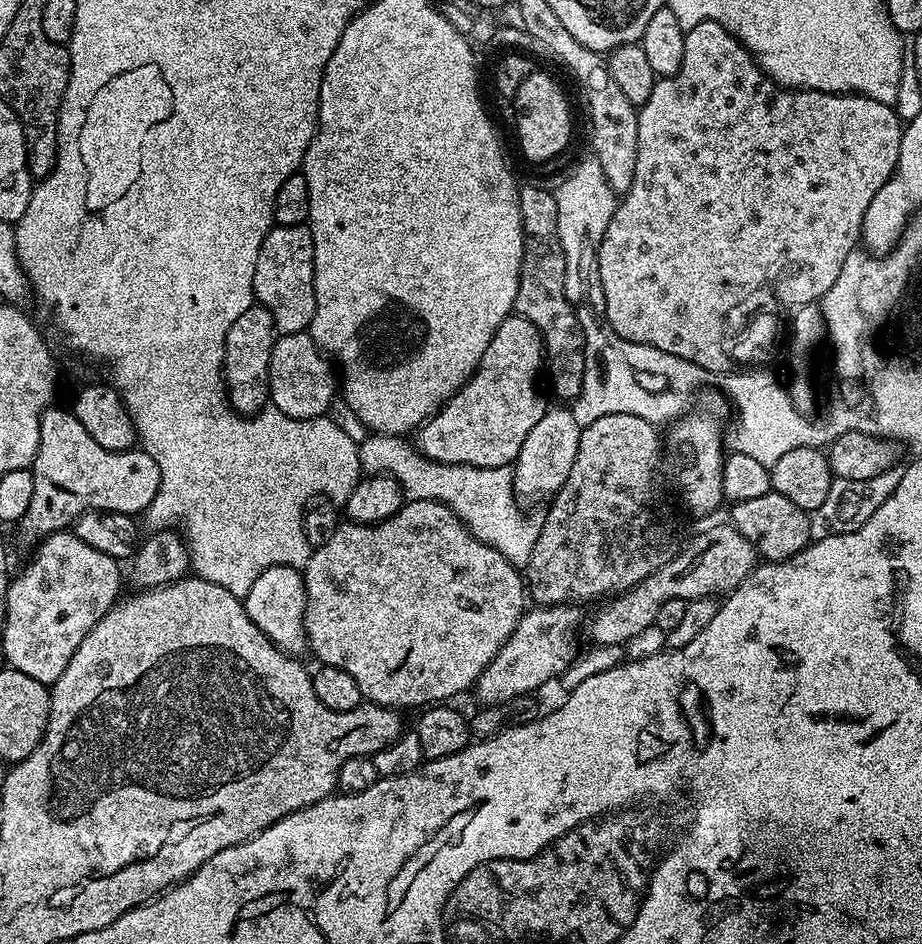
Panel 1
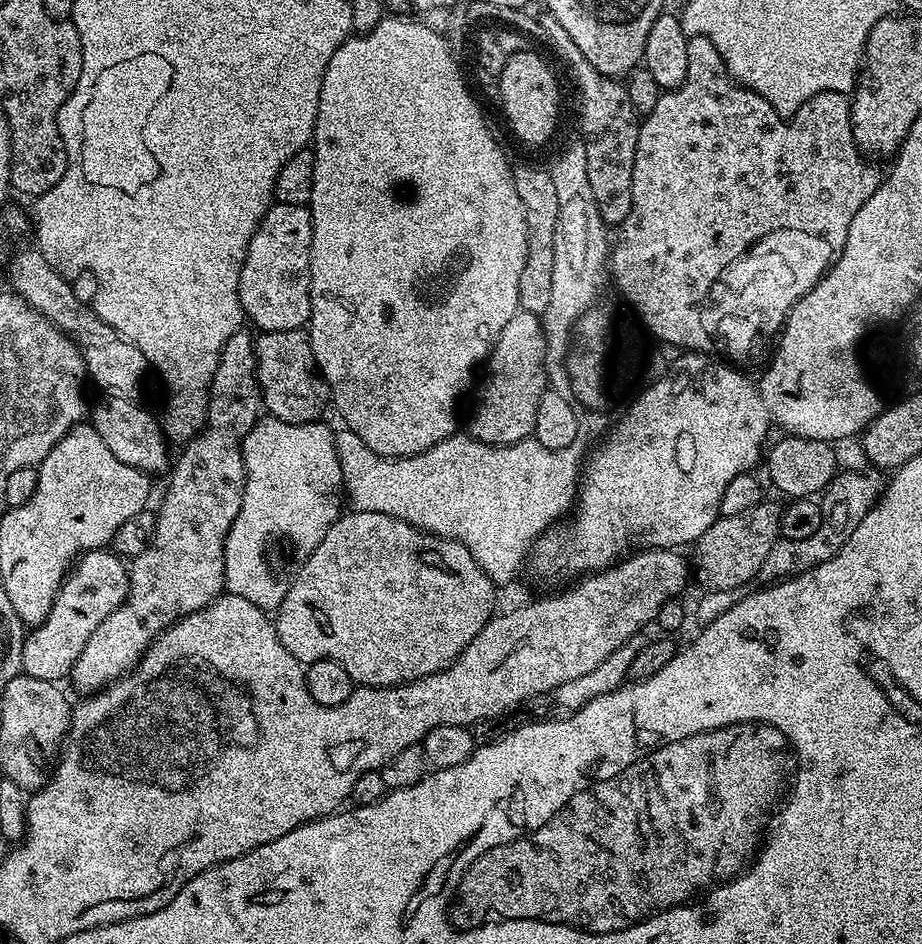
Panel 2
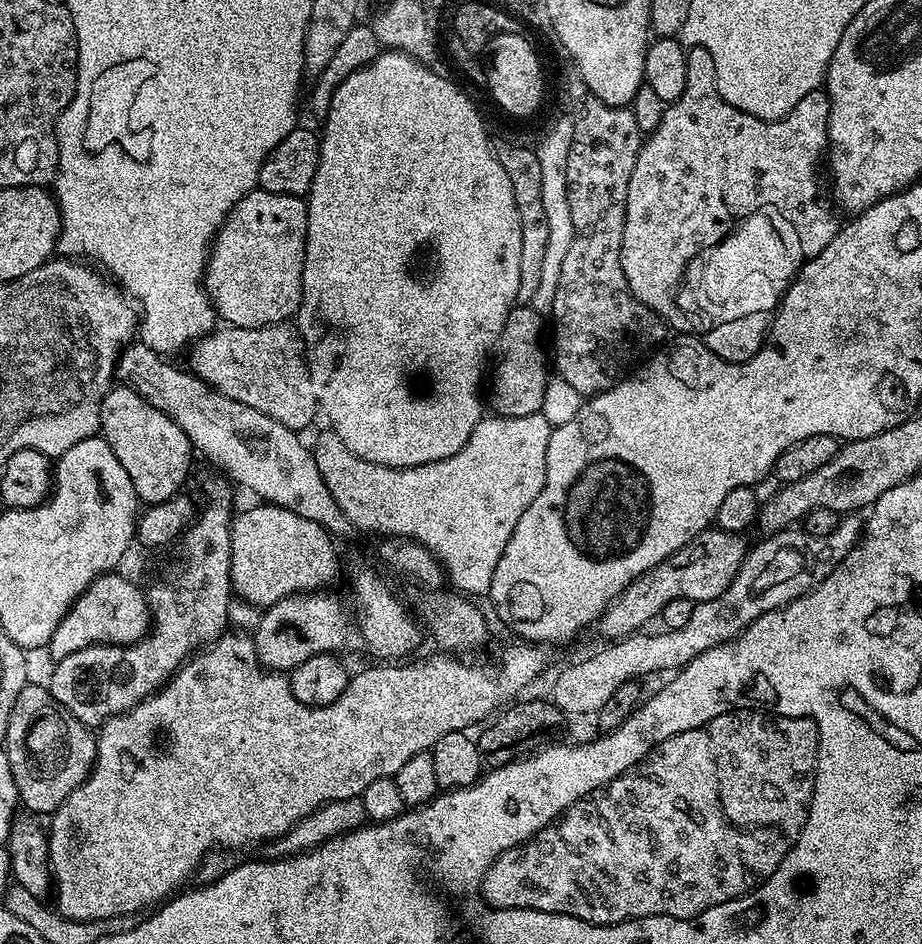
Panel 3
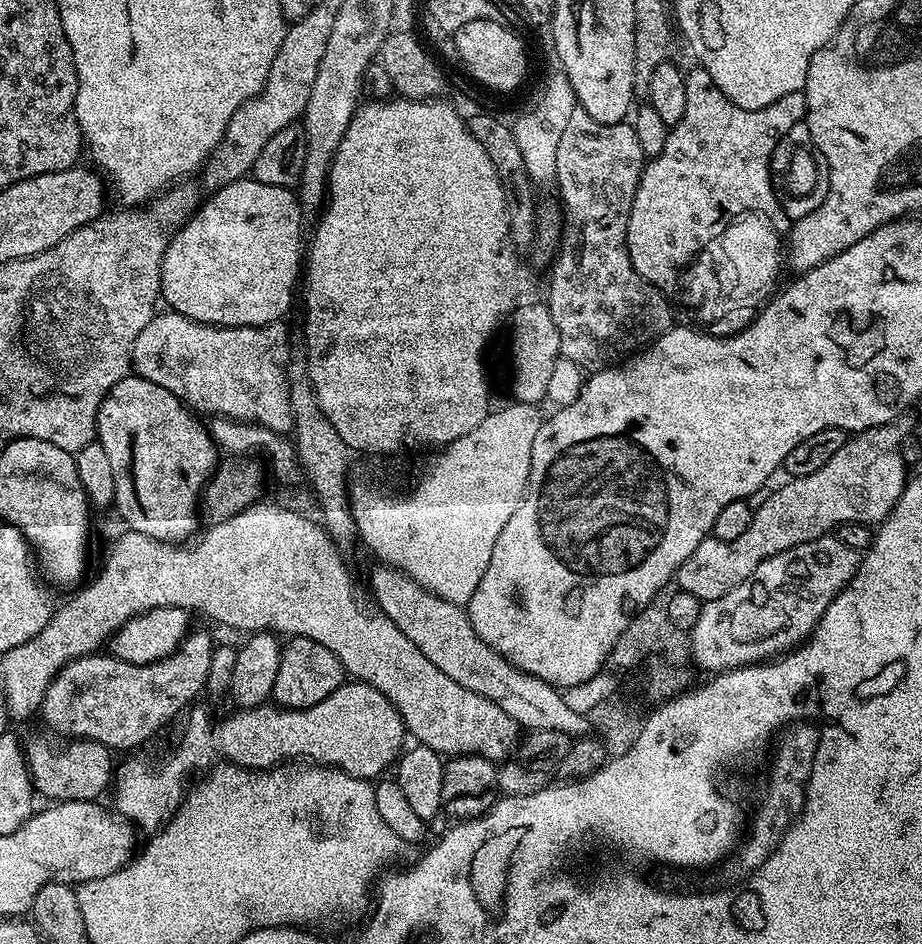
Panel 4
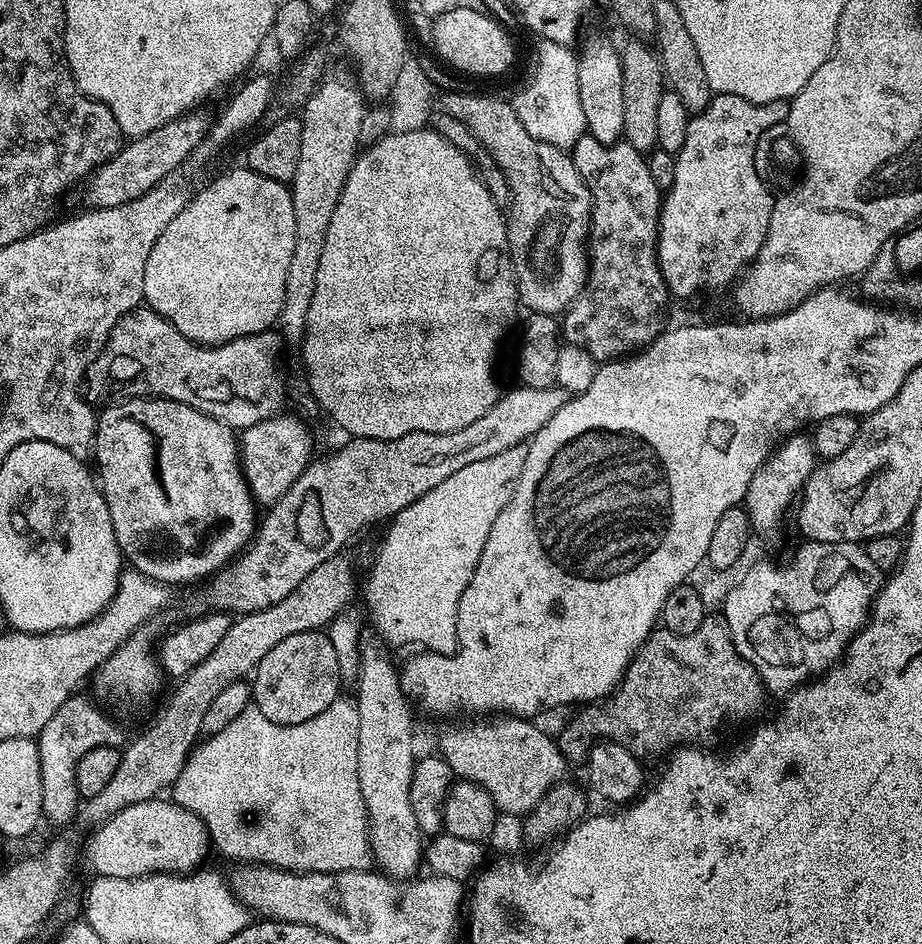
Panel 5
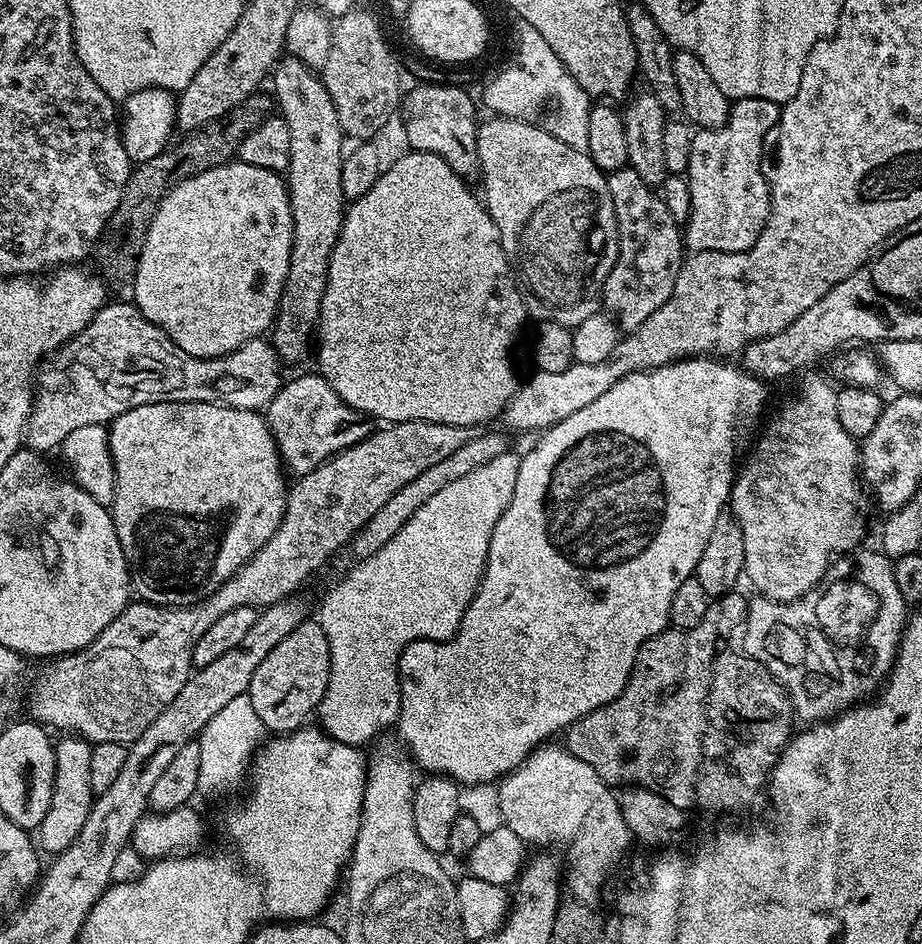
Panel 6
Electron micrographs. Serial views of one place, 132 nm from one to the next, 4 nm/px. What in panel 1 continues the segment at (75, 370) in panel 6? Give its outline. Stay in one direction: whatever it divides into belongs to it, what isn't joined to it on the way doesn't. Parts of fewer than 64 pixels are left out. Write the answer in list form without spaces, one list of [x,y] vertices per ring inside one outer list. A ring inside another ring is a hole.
[[[289,332],[276,337],[276,345],[270,354],[270,382],[268,383],[268,395],[271,407],[277,408],[282,414],[286,414],[295,420],[312,420],[315,416],[323,416],[329,410],[332,399],[338,396],[338,376],[330,363],[329,357],[314,342],[314,338],[308,332]]]

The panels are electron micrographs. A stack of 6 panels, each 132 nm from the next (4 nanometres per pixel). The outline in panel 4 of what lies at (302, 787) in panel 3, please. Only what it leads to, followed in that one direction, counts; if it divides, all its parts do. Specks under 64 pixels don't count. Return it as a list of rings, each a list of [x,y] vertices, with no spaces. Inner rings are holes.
[[[339,684],[322,702],[309,708],[281,708],[269,702],[258,708],[233,711],[233,716],[224,716],[221,720],[212,720],[206,709],[195,708],[187,713],[188,721],[180,732],[180,741],[165,756],[157,760],[132,756],[121,764],[119,761],[115,769],[115,811],[132,821],[137,829],[145,828],[149,834],[163,829],[176,807],[181,807],[193,779],[192,772],[209,769],[217,762],[267,770],[285,762],[299,761],[296,759],[301,756],[301,761],[337,768],[372,782],[397,763],[405,747],[406,729],[398,710],[372,684]]]

